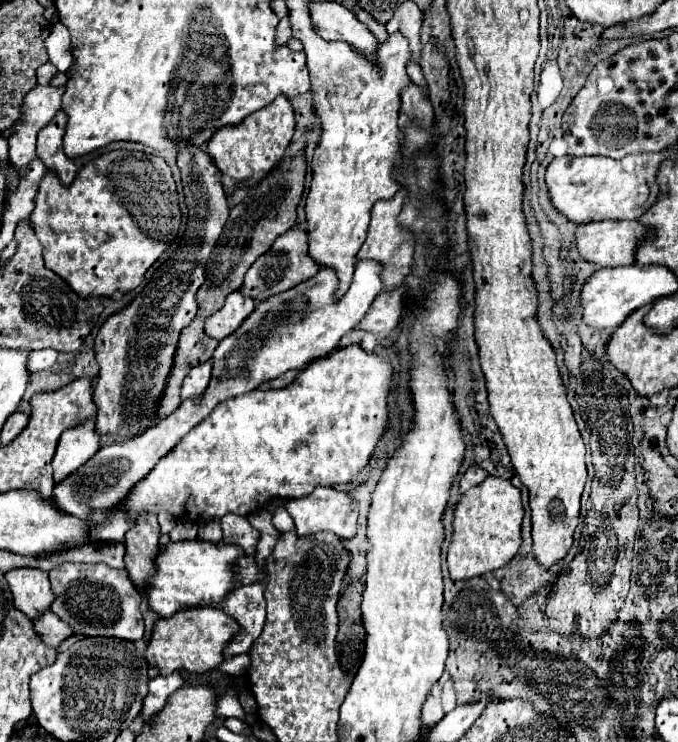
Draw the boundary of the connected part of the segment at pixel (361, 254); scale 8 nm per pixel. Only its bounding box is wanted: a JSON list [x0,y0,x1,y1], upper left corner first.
[357,190,415,292]

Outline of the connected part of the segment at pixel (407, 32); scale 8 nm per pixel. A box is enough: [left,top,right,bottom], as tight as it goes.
[385,2,421,62]

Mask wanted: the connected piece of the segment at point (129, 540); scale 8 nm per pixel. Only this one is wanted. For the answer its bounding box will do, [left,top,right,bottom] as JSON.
[125,514,159,586]

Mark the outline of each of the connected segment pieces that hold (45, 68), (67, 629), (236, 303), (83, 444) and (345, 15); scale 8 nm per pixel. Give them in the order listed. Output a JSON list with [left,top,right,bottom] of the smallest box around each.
[[37,62,57,86],[33,612,75,648],[203,290,255,342],[53,418,101,482],[311,2,377,62]]

